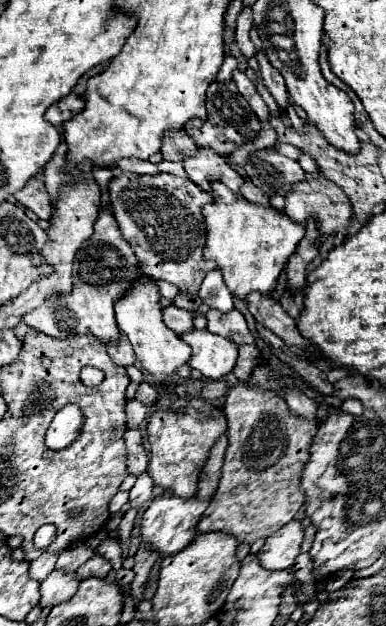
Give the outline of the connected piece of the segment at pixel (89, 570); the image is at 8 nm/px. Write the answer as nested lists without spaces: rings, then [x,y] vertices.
[[[95,551],[93,557],[77,569],[77,575],[79,575],[79,579],[87,579],[87,577],[101,577],[103,579],[103,577],[107,577],[109,571],[111,571],[111,563],[99,551]]]

